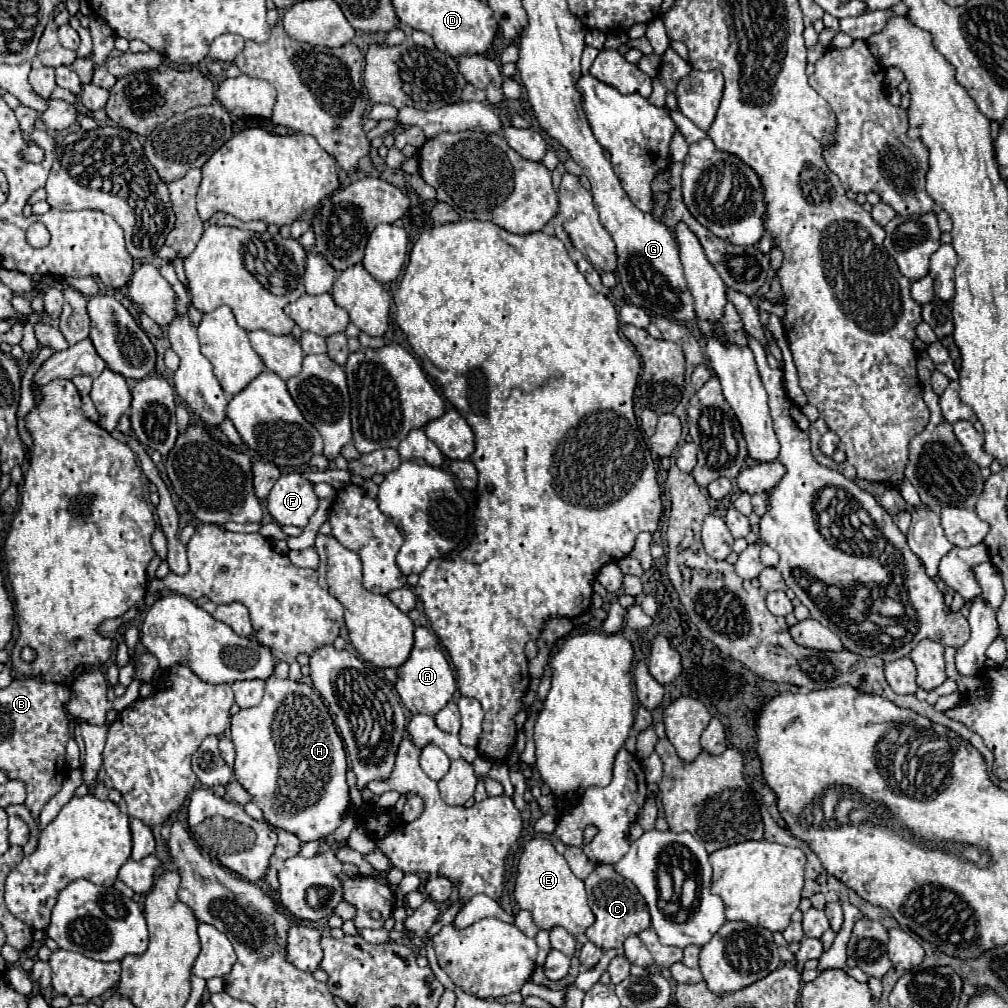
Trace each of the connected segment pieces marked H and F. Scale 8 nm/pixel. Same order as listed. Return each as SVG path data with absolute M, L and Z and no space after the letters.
M271 676L263 702L231 716L231 740L237 752L235 780L251 794L251 802L261 808L269 826L287 830L301 842L321 842L341 826L351 804L345 780L347 758L315 688Z
M287 472L283 474L269 498L267 498L267 510L273 516L273 520L281 526L299 526L305 528L313 512L317 510L319 498L313 492L313 486L307 478L303 478L299 472Z

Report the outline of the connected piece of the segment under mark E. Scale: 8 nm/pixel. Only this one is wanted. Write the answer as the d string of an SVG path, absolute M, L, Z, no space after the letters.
M533 838L531 842L525 844L515 880L515 900L521 910L531 912L533 922L541 930L561 926L571 936L579 936L595 922L595 916L587 904L587 892L583 880L579 880L571 872L567 860L545 838Z

